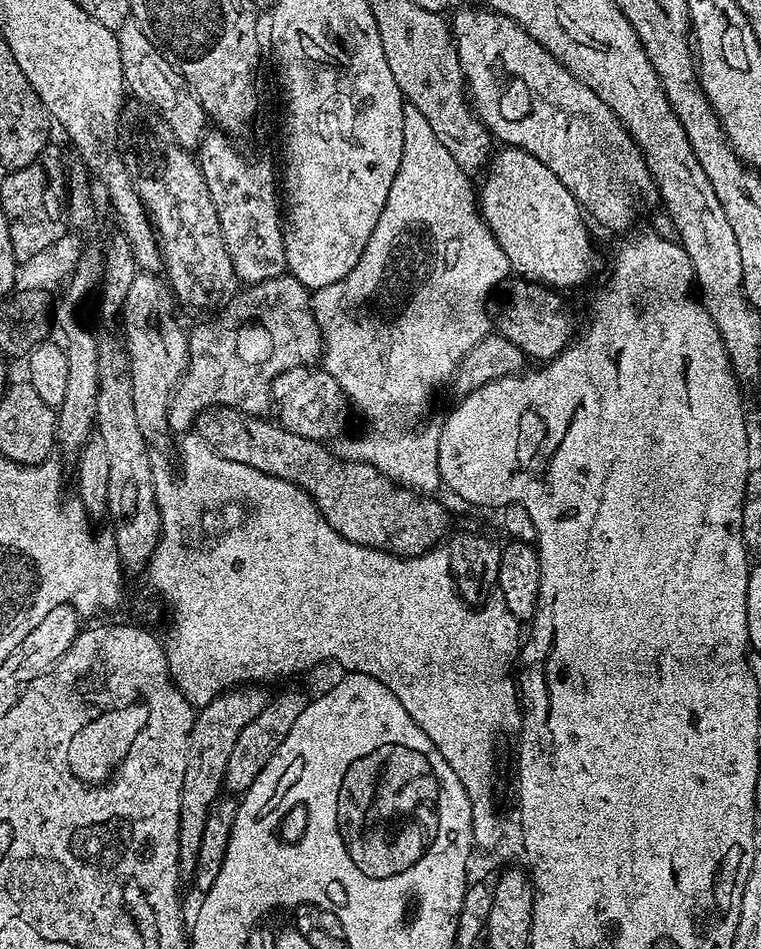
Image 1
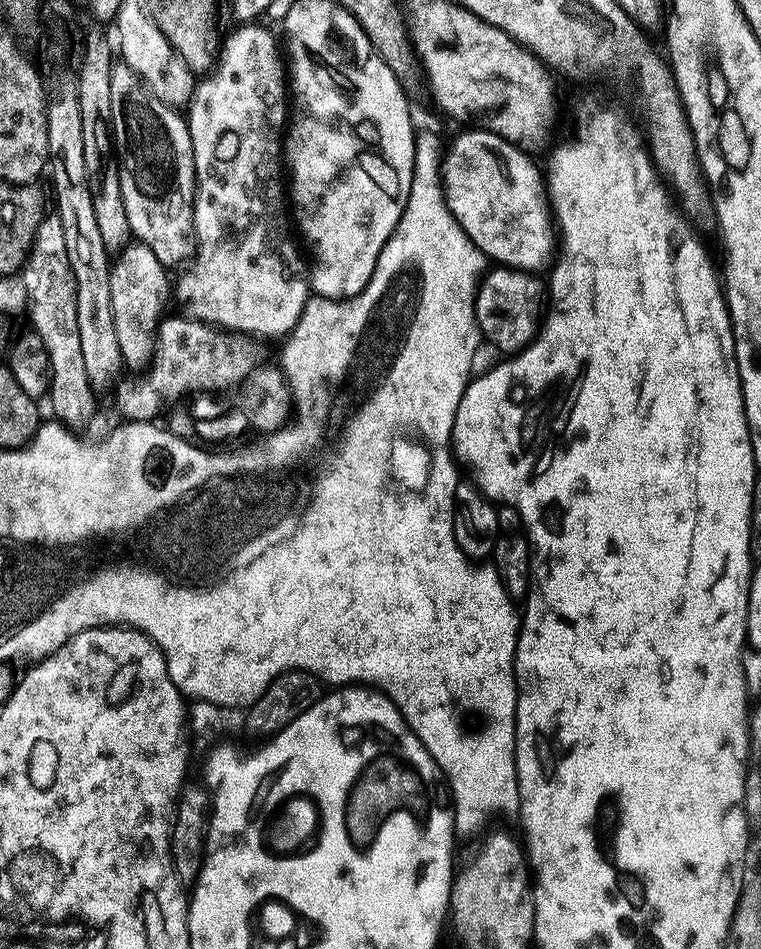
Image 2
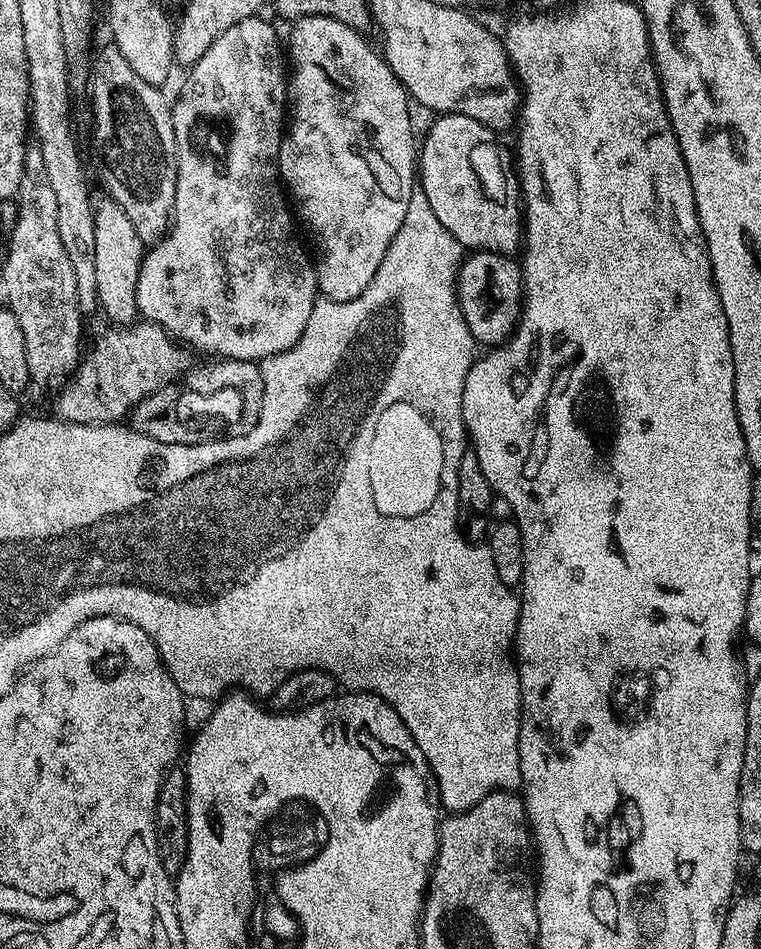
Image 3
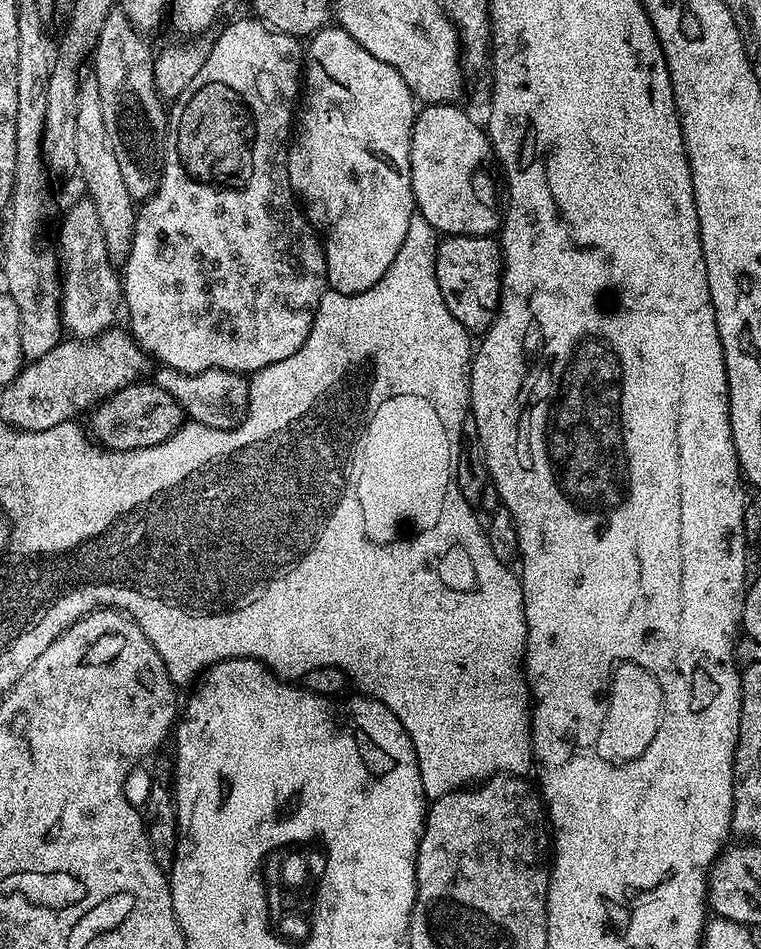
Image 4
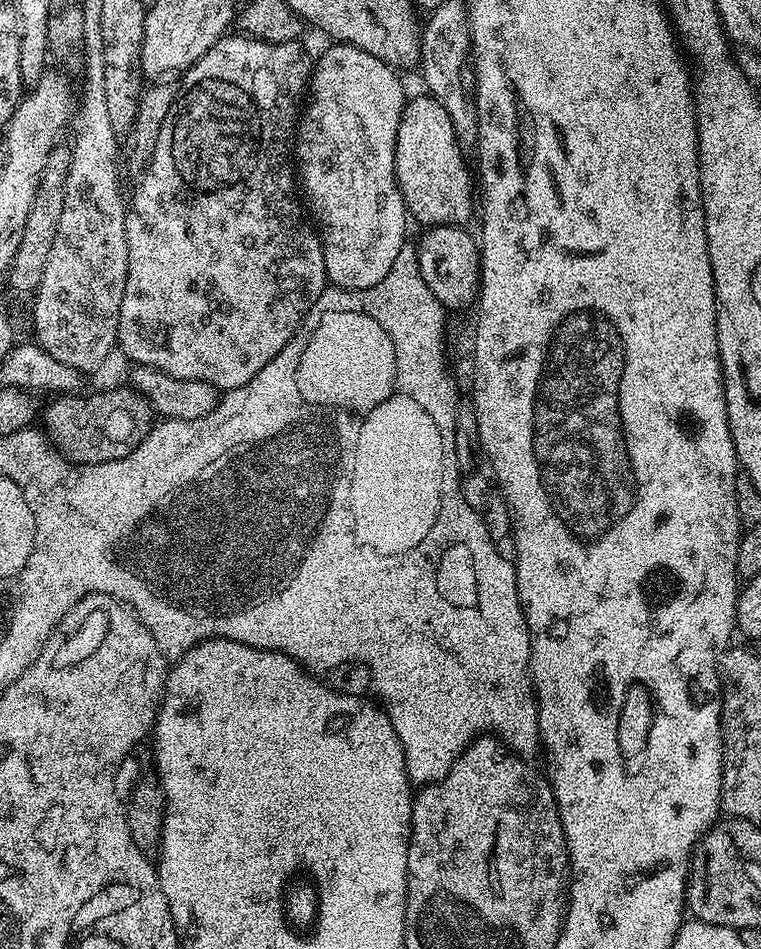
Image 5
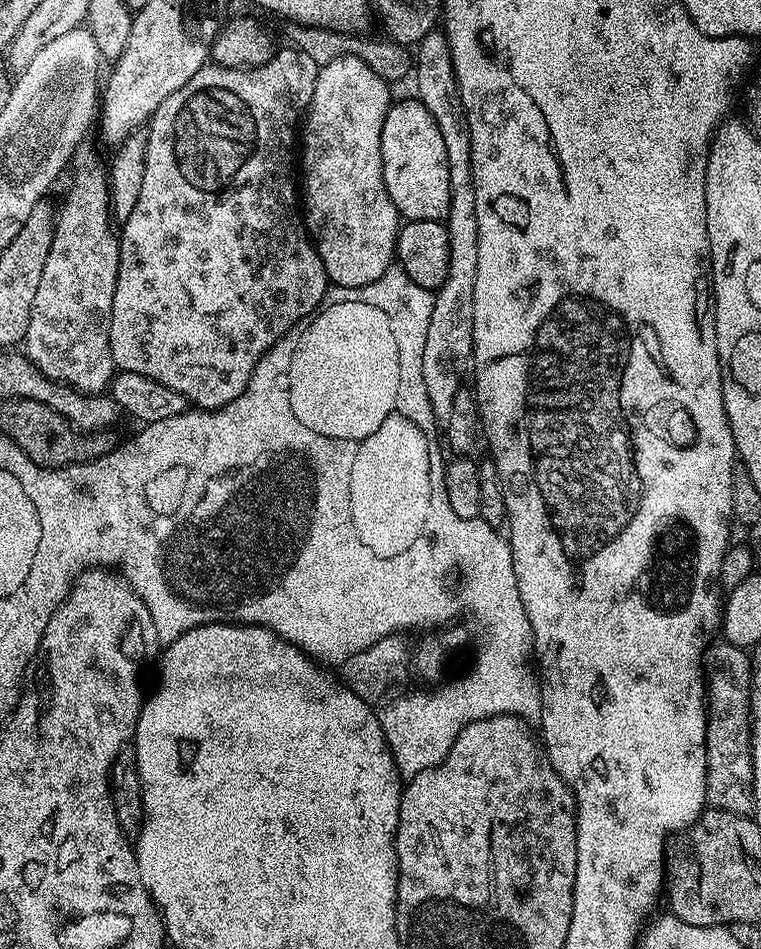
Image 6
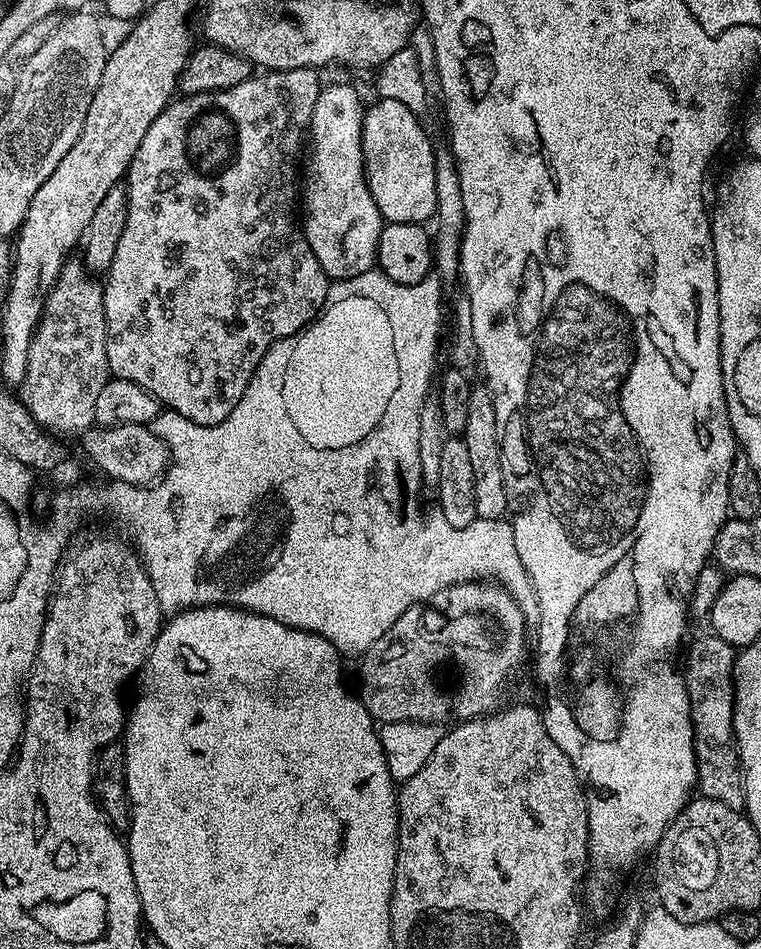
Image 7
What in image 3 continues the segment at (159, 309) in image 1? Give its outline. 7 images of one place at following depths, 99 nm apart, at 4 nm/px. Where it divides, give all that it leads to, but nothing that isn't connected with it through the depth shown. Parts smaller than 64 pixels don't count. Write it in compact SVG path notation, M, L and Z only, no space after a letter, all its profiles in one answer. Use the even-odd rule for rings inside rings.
M111 198L97 201L94 208L94 274L98 277L99 311L105 312L116 326L137 323L139 306L139 274L146 245L119 201Z

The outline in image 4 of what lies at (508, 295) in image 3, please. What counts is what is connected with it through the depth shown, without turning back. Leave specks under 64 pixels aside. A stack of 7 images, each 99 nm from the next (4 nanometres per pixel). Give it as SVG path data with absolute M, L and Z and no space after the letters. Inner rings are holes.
M444 236L436 245L436 277L442 302L470 334L483 334L496 321L503 272L504 257L492 236Z

